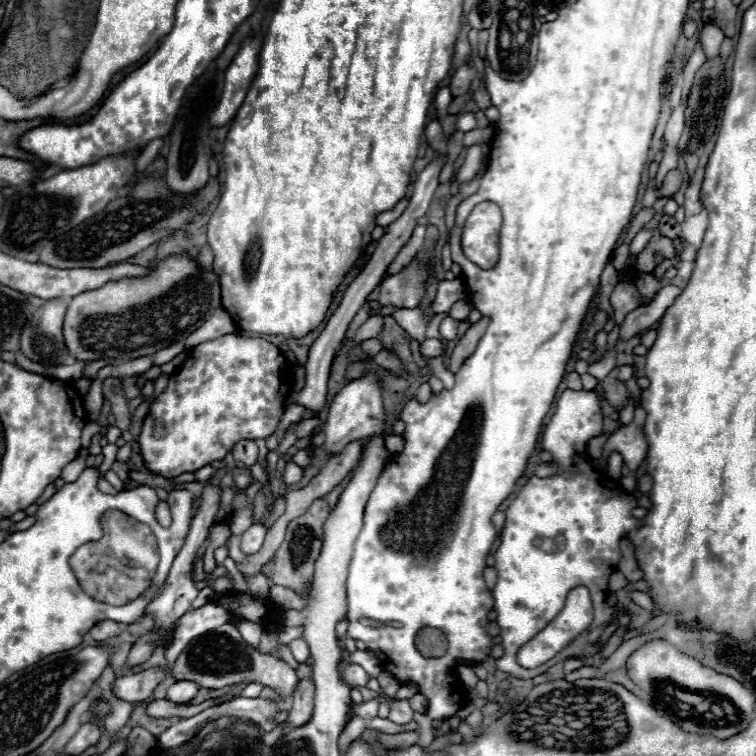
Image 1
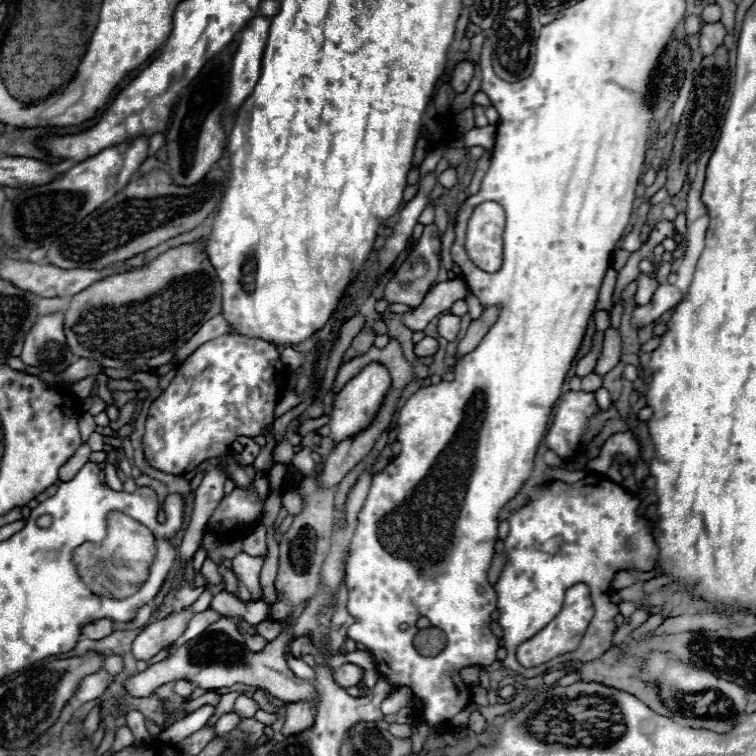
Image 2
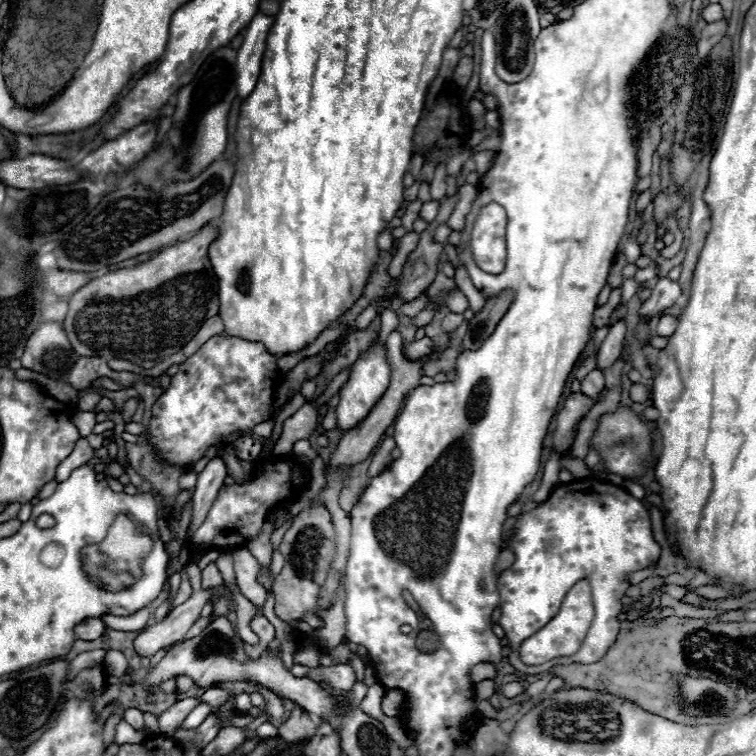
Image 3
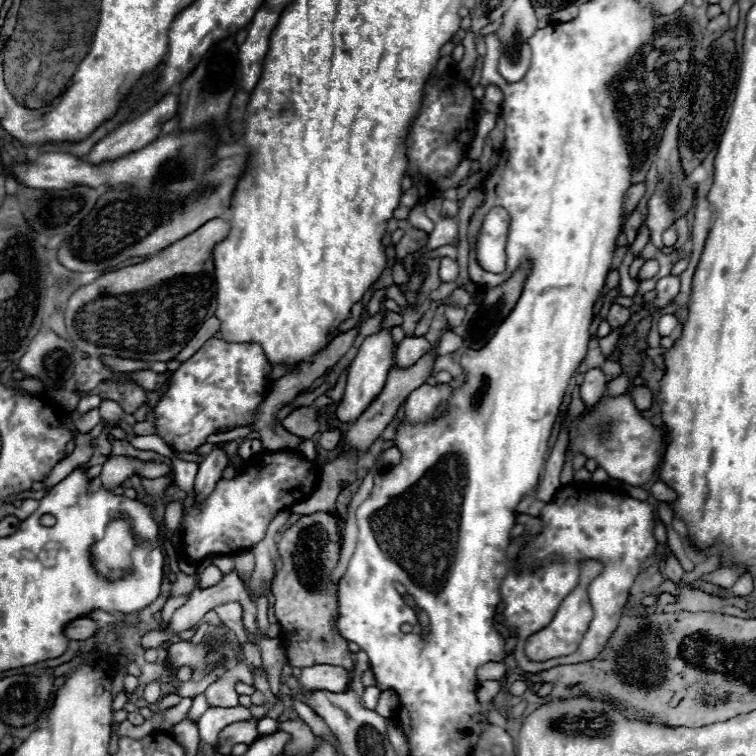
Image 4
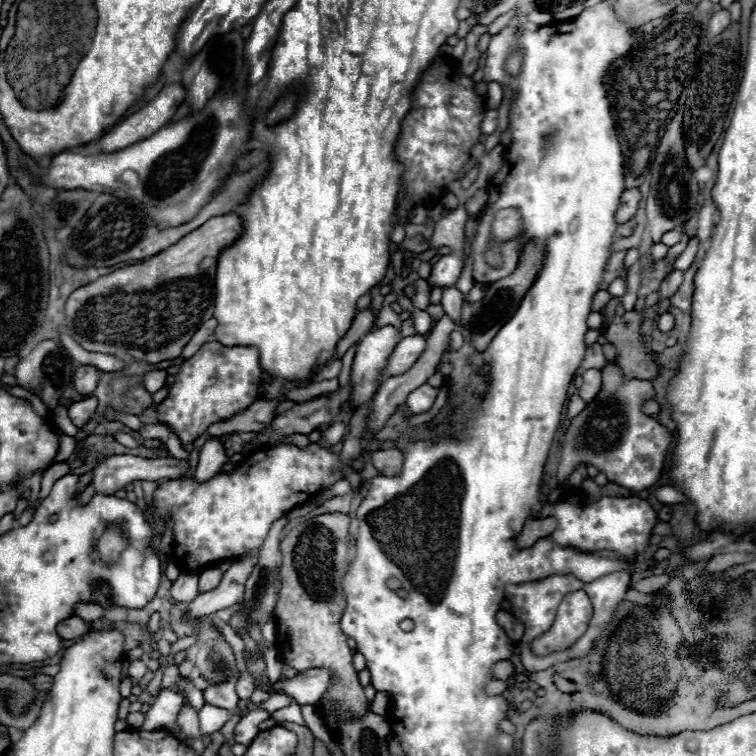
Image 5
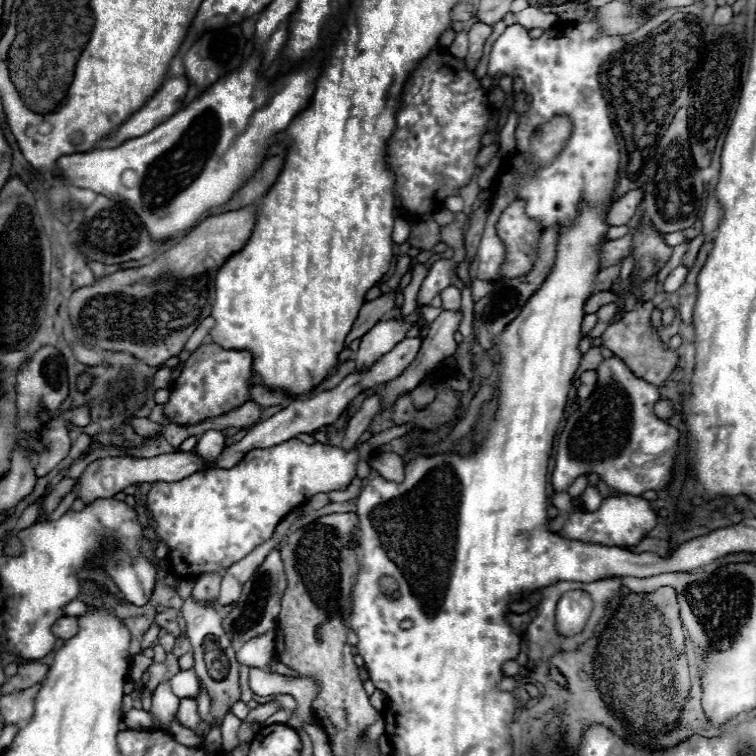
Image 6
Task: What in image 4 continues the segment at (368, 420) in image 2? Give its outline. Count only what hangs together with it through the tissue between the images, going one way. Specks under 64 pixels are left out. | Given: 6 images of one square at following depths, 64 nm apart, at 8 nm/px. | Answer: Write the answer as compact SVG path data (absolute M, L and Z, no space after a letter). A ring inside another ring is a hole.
M380 330L374 336L368 336L356 358L350 364L348 370L348 380L346 380L346 390L344 390L344 398L340 400L338 408L336 408L336 416L340 422L356 422L356 418L360 418L364 414L364 410L374 402L374 398L384 390L386 386L386 378L388 372L392 368L392 338L390 338L390 330Z

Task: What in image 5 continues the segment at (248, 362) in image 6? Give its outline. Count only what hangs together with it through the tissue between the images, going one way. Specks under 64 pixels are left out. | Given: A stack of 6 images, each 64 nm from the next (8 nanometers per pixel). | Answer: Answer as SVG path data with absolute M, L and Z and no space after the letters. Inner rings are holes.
M216 340L206 342L192 358L184 360L178 374L174 376L174 384L170 386L170 392L166 400L158 404L158 420L160 424L168 426L182 444L196 442L200 436L206 434L210 424L224 422L240 412L244 412L248 406L252 406L258 400L258 388L262 384L262 366L260 366L260 352L254 346L224 346Z

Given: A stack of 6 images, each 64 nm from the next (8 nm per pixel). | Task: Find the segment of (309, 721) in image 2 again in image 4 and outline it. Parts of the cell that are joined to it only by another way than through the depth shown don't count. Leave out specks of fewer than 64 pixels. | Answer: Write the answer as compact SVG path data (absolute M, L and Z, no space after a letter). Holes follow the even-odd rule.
M300 718L278 724L278 730L290 734L292 740L290 740L290 744L288 744L288 750L290 750L292 754L308 754L308 752L312 752L312 748L316 746L316 736L314 736L314 732L312 732L310 726L308 726L304 720L300 720Z

